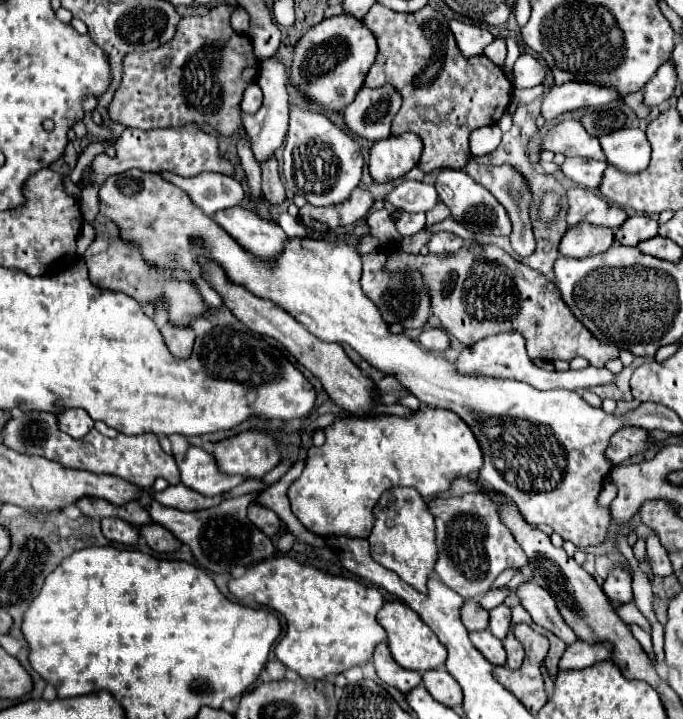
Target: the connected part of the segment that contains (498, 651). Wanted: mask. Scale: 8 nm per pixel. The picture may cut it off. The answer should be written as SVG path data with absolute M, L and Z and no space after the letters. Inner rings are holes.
M481 630L481 632L471 632L471 642L475 644L475 648L493 664L493 666L503 666L505 664L505 650L503 644L491 636L489 630Z

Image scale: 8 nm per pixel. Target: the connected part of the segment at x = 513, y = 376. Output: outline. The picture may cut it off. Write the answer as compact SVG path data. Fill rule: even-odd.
M507 330L507 332L499 332L487 338L481 338L479 342L465 346L463 352L459 354L455 368L459 374L469 374L469 376L487 376L487 378L497 378L497 380L521 380L527 382L529 386L537 388L537 390L557 390L557 388L565 388L565 390L591 390L595 386L601 384L609 384L613 382L615 374L609 372L605 366L603 368L595 368L595 366L587 366L583 370L567 370L567 372L547 372L541 370L539 366L535 366L531 362L531 358L525 352L525 340L517 330Z

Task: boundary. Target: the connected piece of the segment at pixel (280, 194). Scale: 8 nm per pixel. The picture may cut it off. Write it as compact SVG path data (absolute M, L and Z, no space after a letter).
M271 156L267 158L263 164L261 164L261 170L263 170L263 184L261 184L261 190L265 194L265 198L269 202L283 202L285 200L285 188L279 180L279 168L277 168L277 158Z

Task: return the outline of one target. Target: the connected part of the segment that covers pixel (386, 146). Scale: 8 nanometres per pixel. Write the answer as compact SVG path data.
M415 134L389 136L369 150L369 172L375 182L391 182L403 178L421 158L421 140Z

